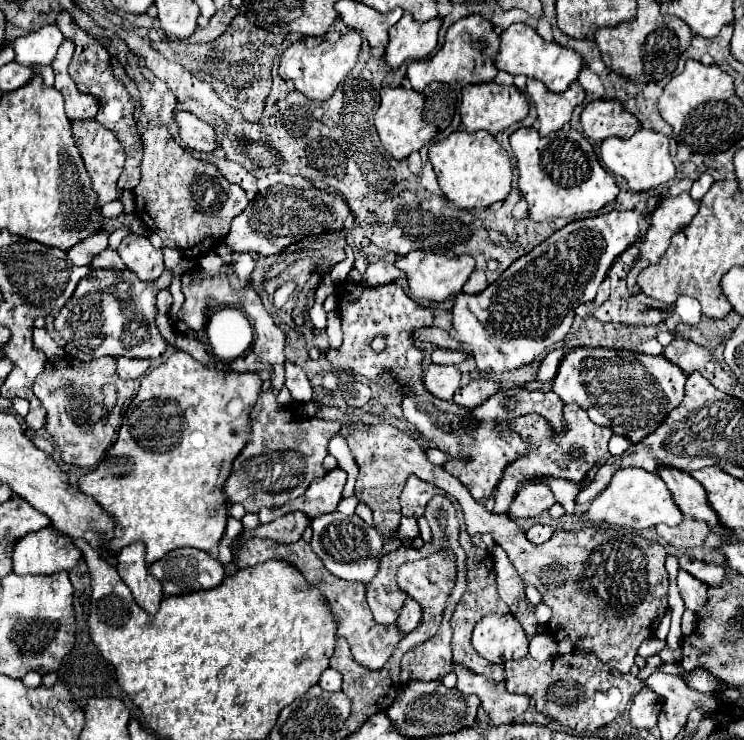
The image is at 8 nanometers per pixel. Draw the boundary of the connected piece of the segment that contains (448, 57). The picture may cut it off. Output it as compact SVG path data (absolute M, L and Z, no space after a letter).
M469 14L457 20L449 26L449 32L445 36L445 42L441 50L437 50L435 56L429 60L417 60L411 62L407 68L407 78L413 86L413 90L423 90L429 82L459 82L459 84L473 84L473 82L491 82L497 76L495 68L495 56L499 54L501 38L495 32L495 26L481 18L479 14Z

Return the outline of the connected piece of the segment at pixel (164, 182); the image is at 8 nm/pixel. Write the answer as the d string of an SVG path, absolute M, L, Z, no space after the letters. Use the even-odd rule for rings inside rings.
M143 128L141 130L141 140L143 140L143 162L141 162L141 182L135 186L135 214L139 214L139 218L145 222L145 226L147 226L147 218L151 220L151 230L163 240L163 246L165 248L173 248L173 250L177 250L183 258L199 258L199 256L203 256L203 254L207 254L211 248L215 248L225 236L227 236L227 232L229 232L229 226L231 226L231 220L237 216L237 214L241 214L243 210L245 210L245 206L249 204L249 200L247 200L247 196L245 196L245 192L237 186L237 184L231 184L219 170L217 170L217 166L215 164L211 164L211 162L207 162L207 160L197 160L195 156L191 156L185 148L181 148L179 144L177 144L177 140L173 140L173 136L169 136L169 132L167 132L167 128Z

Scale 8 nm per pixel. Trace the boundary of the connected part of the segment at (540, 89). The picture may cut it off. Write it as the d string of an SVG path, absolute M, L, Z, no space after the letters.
M527 80L525 92L533 100L535 108L539 110L537 114L539 114L539 124L541 124L539 126L541 136L561 130L571 120L573 108L581 104L585 98L585 92L579 82L573 82L571 88L563 94L553 94L545 86L529 86L529 80Z

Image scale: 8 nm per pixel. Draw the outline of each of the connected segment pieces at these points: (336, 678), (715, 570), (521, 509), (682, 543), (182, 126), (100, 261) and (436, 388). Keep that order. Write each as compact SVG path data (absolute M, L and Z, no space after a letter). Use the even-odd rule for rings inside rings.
M327 668L319 678L319 686L327 692L337 692L341 688L341 674L333 668Z
M681 556L679 558L679 568L683 568L691 576L695 576L697 580L701 580L707 586L713 586L713 588L723 584L723 580L727 578L727 570L723 566L707 564L705 560L697 560L697 558L691 558L691 556Z
M543 482L527 484L519 488L517 498L511 504L507 514L513 518L531 518L531 516L539 516L541 512L549 510L553 504L555 504L555 496L547 484Z
M685 518L683 524L673 526L673 528L669 528L665 524L659 524L659 526L655 526L655 532L667 544L671 544L675 548L695 548L695 546L703 544L703 540L709 534L709 528L707 528L707 524L703 524L699 520Z
M177 110L175 112L175 124L179 128L179 138L187 148L201 150L201 152L211 152L217 142L213 134L213 126L199 120L195 114L187 110Z
M105 248L103 252L99 252L97 256L91 258L91 268L109 268L109 270L123 270L125 264L121 260L121 256L117 254L117 250L113 248Z
M429 364L423 380L425 380L427 390L433 396L437 396L441 400L451 400L455 390L459 388L459 376L461 376L461 372L455 366Z

